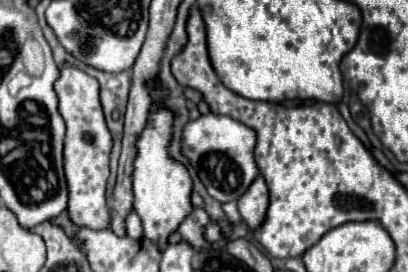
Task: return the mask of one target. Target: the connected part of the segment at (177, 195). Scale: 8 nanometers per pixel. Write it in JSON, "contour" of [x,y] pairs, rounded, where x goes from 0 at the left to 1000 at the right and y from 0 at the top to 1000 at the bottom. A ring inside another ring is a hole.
{"contour":[[[395,294],[360,301],[365,353],[375,368],[360,456],[350,485],[336,500],[331,588],[326,588],[326,772],[346,801],[350,868],[390,904],[395,926],[414,904],[414,868],[439,846],[439,824],[473,779],[468,713],[473,713],[473,662],[449,603],[414,574],[414,529],[424,500],[424,449],[429,412],[409,390],[414,331],[395,316]]]}

